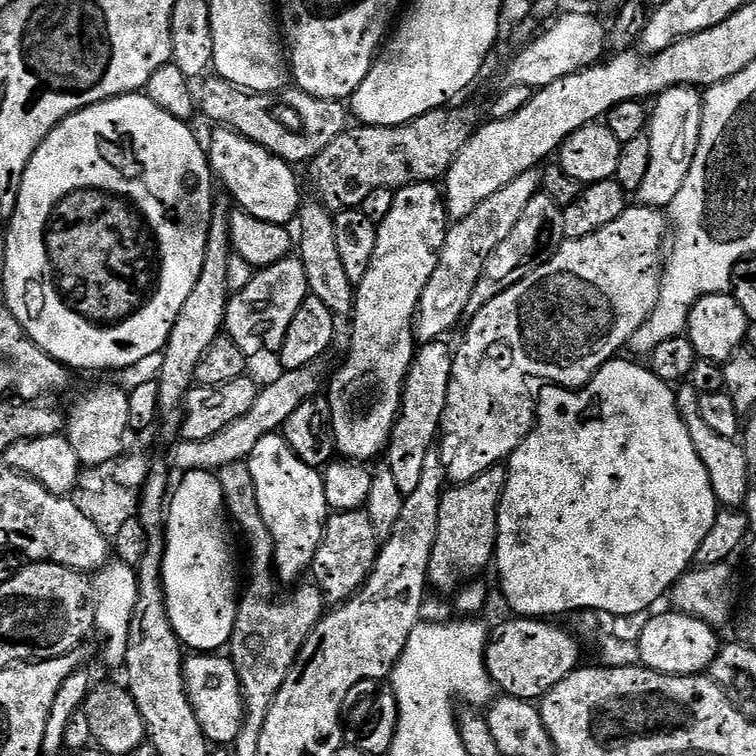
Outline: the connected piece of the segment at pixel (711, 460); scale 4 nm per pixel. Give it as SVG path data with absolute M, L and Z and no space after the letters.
M684 382L679 385L676 392L678 414L690 434L690 442L694 442L694 450L698 458L702 458L702 466L706 466L706 474L710 474L710 486L714 490L717 505L724 510L743 509L750 489L743 443L722 438L722 434L710 430L710 426L706 426L705 420L702 419L702 410L698 410L699 401L700 396L692 389L691 384Z

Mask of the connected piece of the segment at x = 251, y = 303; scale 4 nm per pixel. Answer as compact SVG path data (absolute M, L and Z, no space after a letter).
M298 258L261 268L243 290L231 293L224 315L224 332L238 342L238 350L245 352L249 358L256 358L259 352L264 351L279 353L286 330L290 330L294 314L298 314L298 306L302 306L309 294L306 270Z

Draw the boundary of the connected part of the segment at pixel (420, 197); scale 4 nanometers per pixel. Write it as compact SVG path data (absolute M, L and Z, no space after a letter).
M431 183L411 184L410 186L399 189L394 198L394 206L390 206L390 214L386 214L386 218L376 229L378 242L374 246L374 258L370 258L370 270L366 270L366 278L362 278L362 282L355 285L354 288L354 307L350 317L350 323L352 323L352 349L349 350L348 357L344 360L344 365L333 374L332 381L328 384L328 393L326 393L328 417L332 423L332 443L335 451L339 453L343 459L355 460L357 462L372 462L368 460L374 459L379 452L381 455L381 453L387 449L388 439L392 437L392 427L396 425L396 418L400 414L400 399L404 393L406 374L410 370L412 359L416 357L416 349L418 347L418 341L414 331L416 307L422 298L422 290L426 286L426 282L430 282L430 274L434 274L434 266L438 266L438 258L444 245L444 239L448 236L449 227L448 210L444 206L441 189L437 187L435 183Z

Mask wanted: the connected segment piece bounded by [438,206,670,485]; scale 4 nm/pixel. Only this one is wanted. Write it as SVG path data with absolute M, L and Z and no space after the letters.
M630 206L621 216L614 218L614 222L610 222L610 226L602 226L602 230L598 230L586 238L565 240L550 258L550 262L546 262L542 266L538 266L538 270L526 274L526 278L522 278L522 282L510 286L510 290L498 294L498 298L486 302L486 306L482 306L482 310L474 313L471 317L472 321L468 324L468 329L464 332L464 341L461 342L460 349L458 347L455 349L452 358L450 390L446 394L446 410L440 423L440 435L438 437L438 451L444 467L444 474L453 485L465 484L478 478L478 474L503 465L515 448L531 434L534 423L534 388L532 392L532 383L535 380L544 380L540 382L548 386L569 390L583 388L584 385L591 382L600 367L607 364L609 360L617 359L618 354L623 353L620 351L631 345L634 334L643 326L644 319L652 313L652 307L656 304L656 296L660 292L662 253L666 248L664 235L667 232L669 235L670 224L661 209Z

